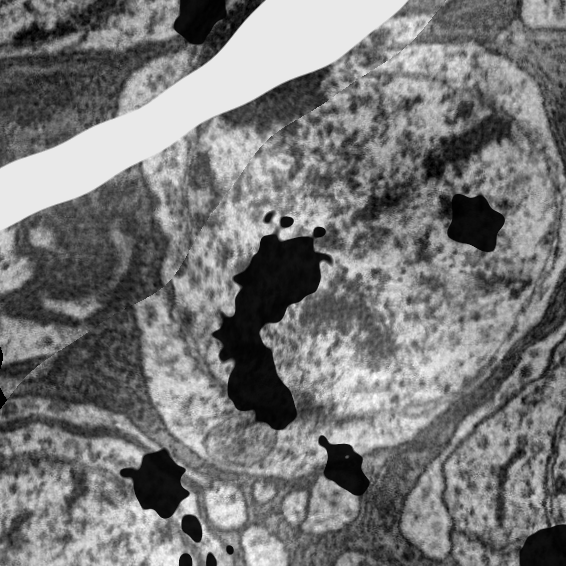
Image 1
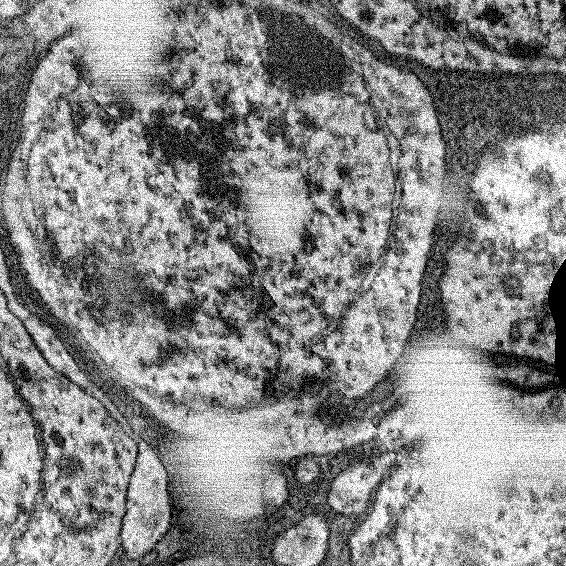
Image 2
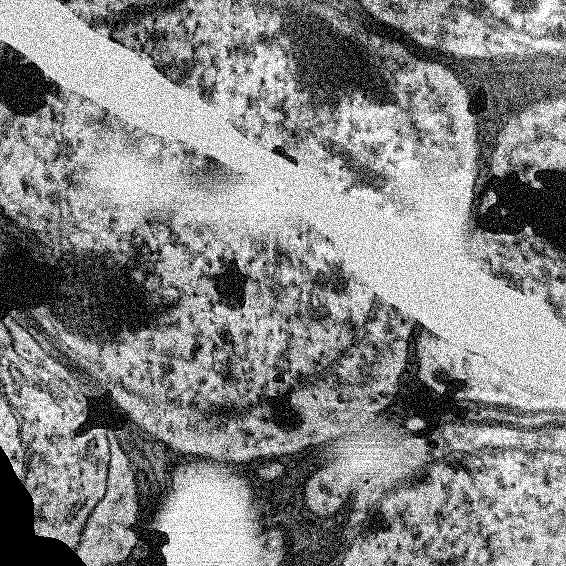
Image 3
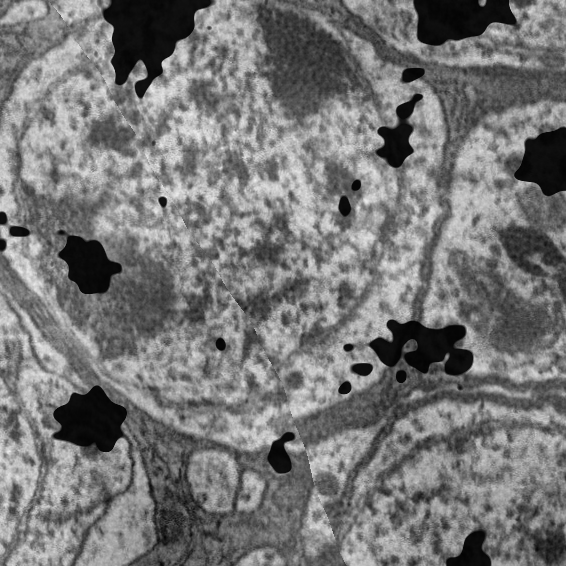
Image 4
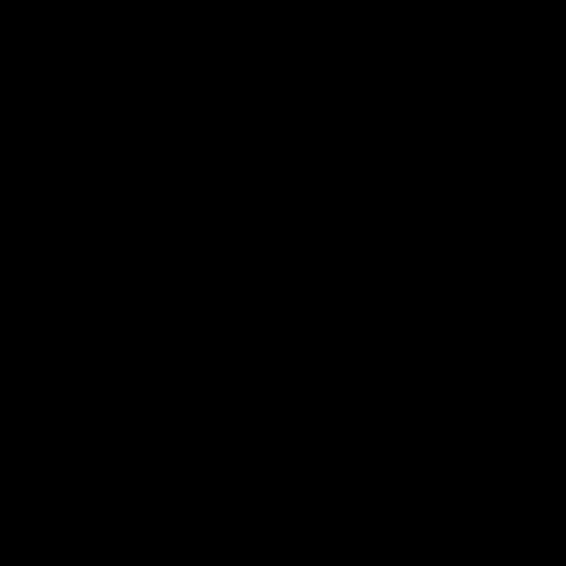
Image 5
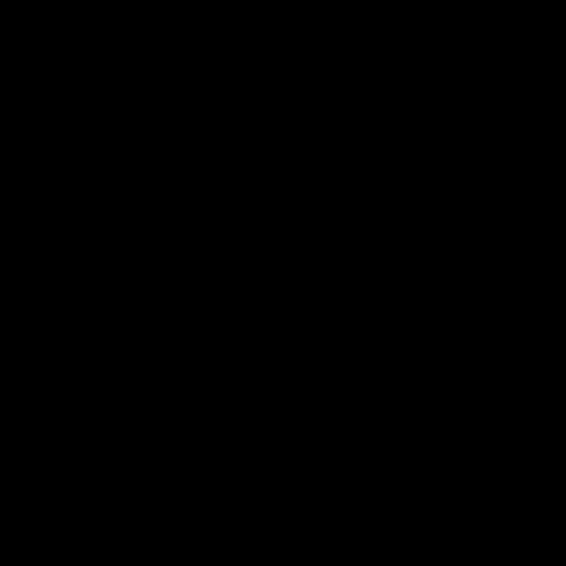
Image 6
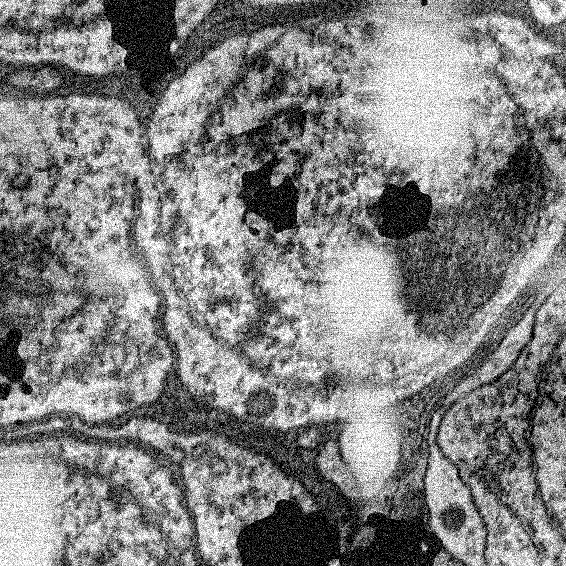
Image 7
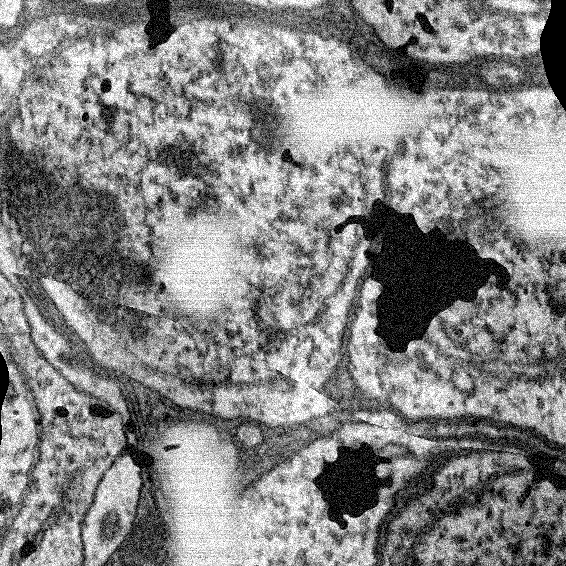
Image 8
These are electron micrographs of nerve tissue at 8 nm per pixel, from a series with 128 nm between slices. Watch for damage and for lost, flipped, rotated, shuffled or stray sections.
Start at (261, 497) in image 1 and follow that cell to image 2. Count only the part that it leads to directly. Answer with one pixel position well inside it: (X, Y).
(306, 471)

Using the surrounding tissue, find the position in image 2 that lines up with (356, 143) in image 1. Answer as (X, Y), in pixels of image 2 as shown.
(203, 78)

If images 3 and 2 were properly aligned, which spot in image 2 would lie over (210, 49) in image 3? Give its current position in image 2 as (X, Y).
(182, 53)

